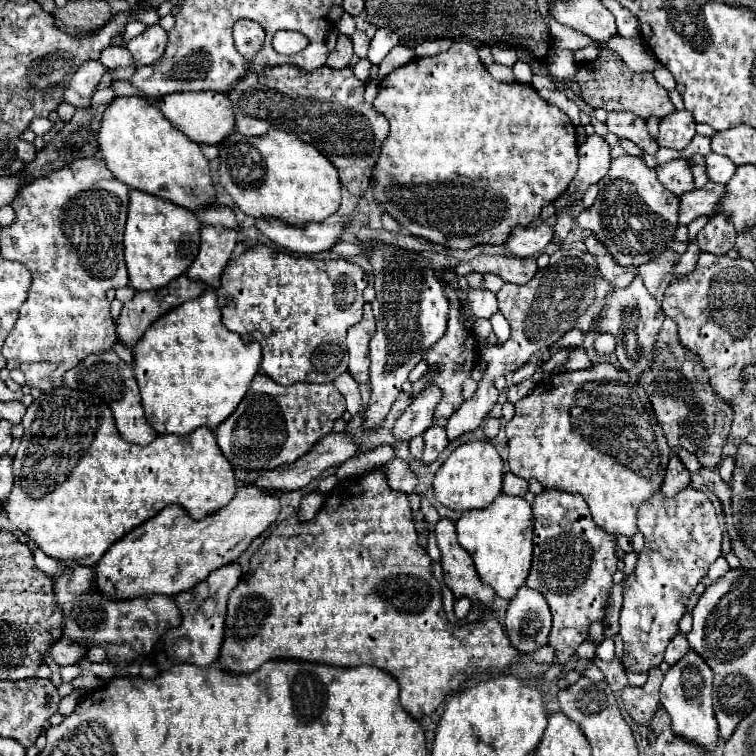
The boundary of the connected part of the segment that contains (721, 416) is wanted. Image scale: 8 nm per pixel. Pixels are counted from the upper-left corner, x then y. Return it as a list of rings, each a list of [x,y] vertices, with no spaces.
[[[664,318],[664,326],[658,334],[656,356],[652,368],[646,370],[640,378],[640,386],[650,396],[658,422],[664,428],[664,436],[670,446],[682,446],[688,452],[694,452],[702,468],[716,470],[722,462],[722,448],[728,440],[732,410],[726,402],[718,398],[708,382],[708,374],[702,366],[702,360],[694,352],[686,352],[678,344],[678,330],[672,318]]]

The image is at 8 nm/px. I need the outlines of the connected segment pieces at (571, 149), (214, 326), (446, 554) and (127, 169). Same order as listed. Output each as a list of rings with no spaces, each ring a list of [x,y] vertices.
[[[454,42],[446,52],[440,52],[432,58],[414,58],[406,66],[388,74],[380,84],[380,92],[374,100],[374,108],[390,122],[390,134],[382,144],[380,158],[374,166],[374,178],[372,178],[374,198],[378,200],[378,204],[386,206],[386,212],[394,220],[398,220],[406,228],[406,232],[414,236],[414,230],[422,230],[422,238],[436,244],[444,244],[446,248],[468,250],[478,244],[504,244],[508,234],[512,234],[514,226],[530,226],[540,216],[540,210],[546,204],[554,202],[570,186],[578,168],[576,130],[570,118],[558,106],[542,100],[532,84],[516,84],[516,82],[506,84],[494,80],[490,72],[482,66],[476,46],[472,46],[470,42]]]
[[[206,290],[200,298],[184,302],[182,306],[170,310],[146,330],[134,348],[134,374],[142,392],[142,406],[146,418],[158,434],[186,436],[192,430],[206,426],[210,430],[218,428],[246,396],[252,378],[260,370],[262,348],[256,342],[244,342],[238,334],[230,332],[222,324],[222,312],[214,290]]]
[[[440,520],[436,524],[436,538],[438,538],[438,548],[442,552],[442,568],[444,568],[444,584],[454,592],[454,598],[470,598],[472,602],[478,602],[482,606],[482,614],[494,610],[494,590],[490,586],[482,584],[474,564],[470,560],[470,554],[462,550],[456,542],[454,534],[454,522],[450,520]]]
[[[140,96],[114,98],[104,112],[98,142],[100,156],[104,158],[106,166],[130,188],[160,196],[192,212],[218,204],[216,184],[200,146],[186,138],[186,134],[178,132],[178,128],[166,120],[160,108],[148,100]]]

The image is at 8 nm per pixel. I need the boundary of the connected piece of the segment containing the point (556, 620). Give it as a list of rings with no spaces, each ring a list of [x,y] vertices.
[[[544,490],[534,498],[532,504],[532,516],[534,516],[534,558],[532,558],[532,570],[526,580],[526,584],[532,590],[538,590],[548,600],[548,606],[552,610],[552,632],[548,638],[548,644],[558,652],[556,662],[564,664],[570,660],[576,652],[576,648],[586,640],[588,628],[594,620],[604,618],[606,600],[612,588],[612,574],[616,572],[616,538],[602,528],[594,524],[594,520],[588,514],[588,506],[580,494],[566,494],[560,490]]]

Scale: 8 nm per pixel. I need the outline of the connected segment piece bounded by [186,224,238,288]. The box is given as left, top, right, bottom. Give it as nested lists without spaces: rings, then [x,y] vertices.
[[[202,224],[199,253],[188,268],[186,276],[206,282],[206,286],[210,288],[218,288],[222,270],[228,264],[230,254],[236,246],[236,236],[238,232],[234,228]]]

